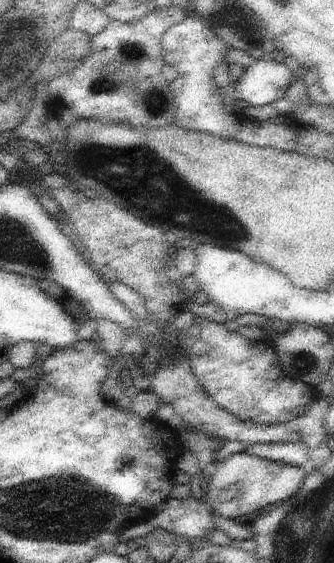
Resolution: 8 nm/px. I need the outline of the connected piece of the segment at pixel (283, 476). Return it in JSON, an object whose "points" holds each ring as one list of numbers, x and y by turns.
{"points":[[243,451,237,452,227,456,222,462,217,462,216,467,212,468,208,478,209,488,203,500,211,508,211,514,215,518,223,516,239,520,241,516,261,510,264,506,289,500,303,486,308,473,307,467,283,464]]}

